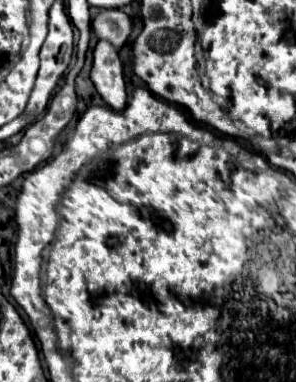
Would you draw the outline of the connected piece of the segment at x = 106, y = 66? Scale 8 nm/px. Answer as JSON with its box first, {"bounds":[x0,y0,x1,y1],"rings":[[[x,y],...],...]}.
{"bounds":[91,41,127,111],"rings":[[[99,41],[93,53],[93,69],[91,69],[91,81],[103,101],[119,111],[125,109],[127,93],[125,93],[125,79],[123,79],[123,65],[115,51],[115,47],[109,41]]]}

